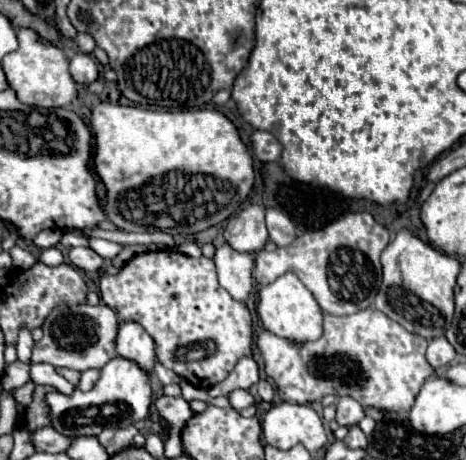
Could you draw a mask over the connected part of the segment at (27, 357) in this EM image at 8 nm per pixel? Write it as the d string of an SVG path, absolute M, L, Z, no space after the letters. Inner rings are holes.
M21 329L19 341L17 341L17 355L19 355L19 361L31 363L31 349L33 349L31 333L29 333L29 329Z

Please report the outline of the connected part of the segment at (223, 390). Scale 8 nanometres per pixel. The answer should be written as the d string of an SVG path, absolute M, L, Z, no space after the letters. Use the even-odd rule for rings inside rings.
M243 357L243 359L237 363L237 367L229 373L229 377L227 377L225 381L221 381L219 385L208 388L207 393L209 393L211 397L229 395L229 393L235 391L235 389L251 389L257 381L259 381L257 363L255 363L251 357Z

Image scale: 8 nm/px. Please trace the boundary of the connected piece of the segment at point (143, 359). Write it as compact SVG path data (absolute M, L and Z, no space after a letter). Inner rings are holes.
M121 323L117 335L117 353L123 359L137 363L143 371L153 375L155 345L153 339L137 323Z

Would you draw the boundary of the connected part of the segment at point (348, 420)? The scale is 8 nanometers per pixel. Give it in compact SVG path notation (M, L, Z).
M339 397L339 401L337 401L337 417L335 417L339 425L351 427L351 425L357 425L363 417L365 417L365 411L353 397Z

